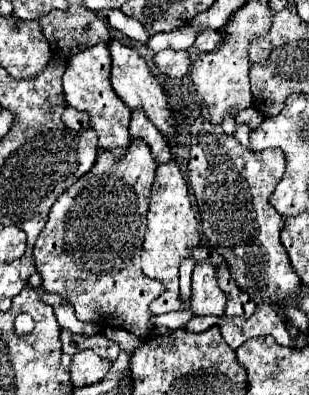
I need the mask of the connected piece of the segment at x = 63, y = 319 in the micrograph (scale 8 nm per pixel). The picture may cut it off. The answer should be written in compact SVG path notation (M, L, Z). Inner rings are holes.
M43 292L41 298L43 298L45 304L49 304L49 306L53 308L55 318L57 318L57 322L59 322L61 328L65 328L65 330L69 330L69 332L73 332L73 334L83 334L83 336L93 336L93 334L99 334L99 332L101 332L101 328L99 328L97 324L77 320L71 304L65 302L61 296Z

